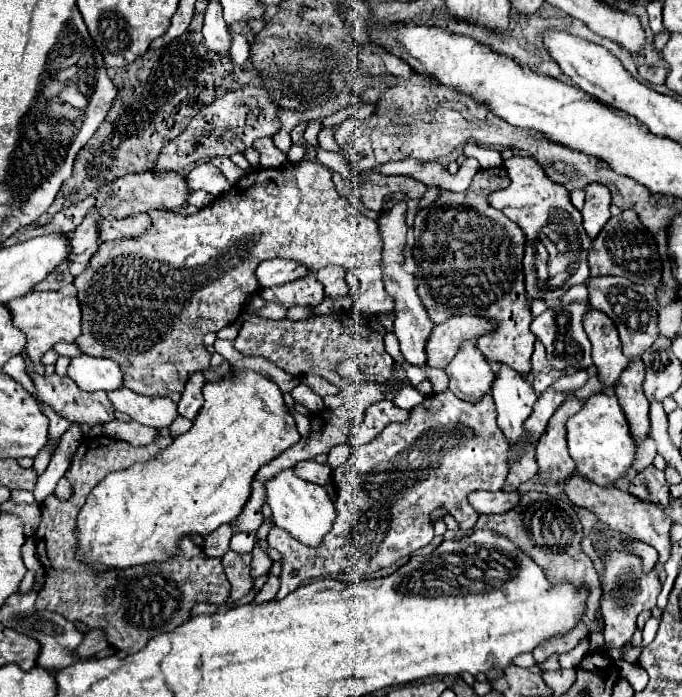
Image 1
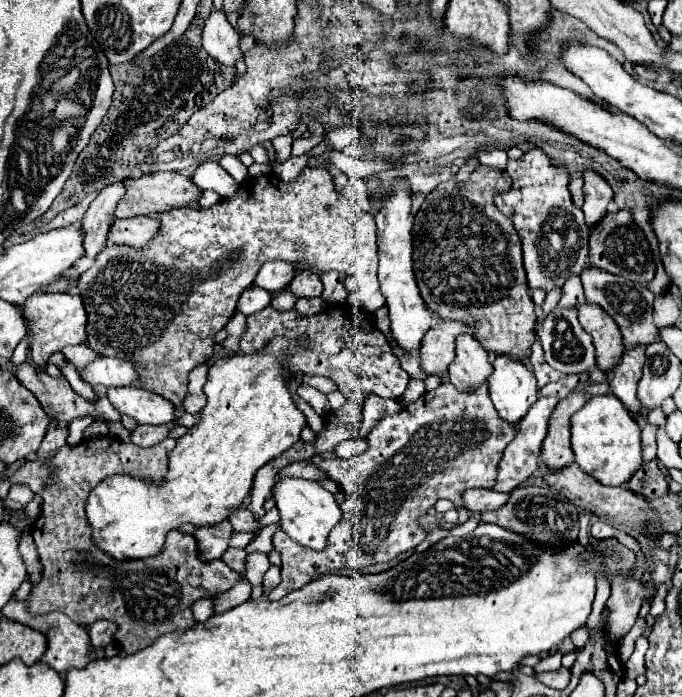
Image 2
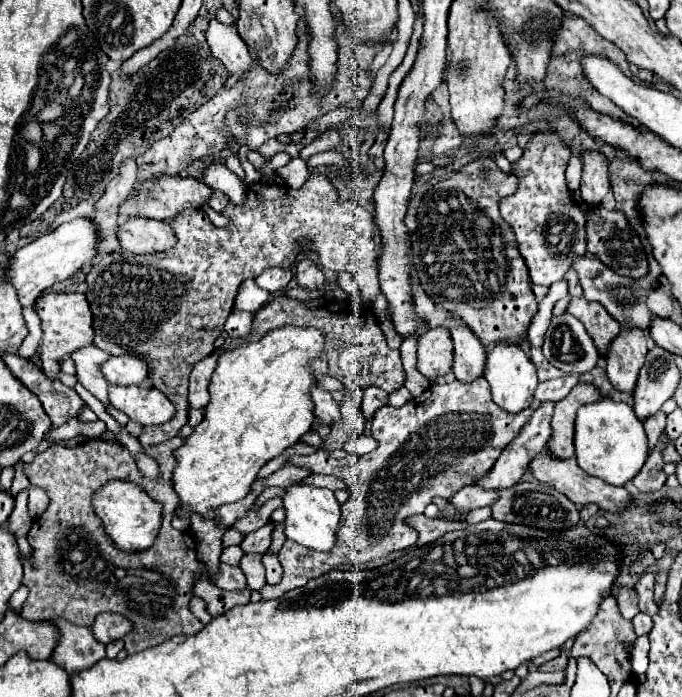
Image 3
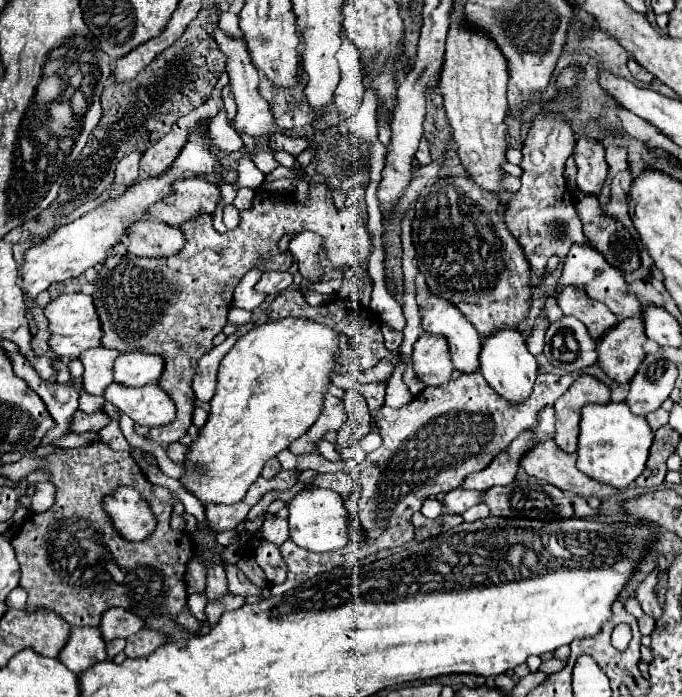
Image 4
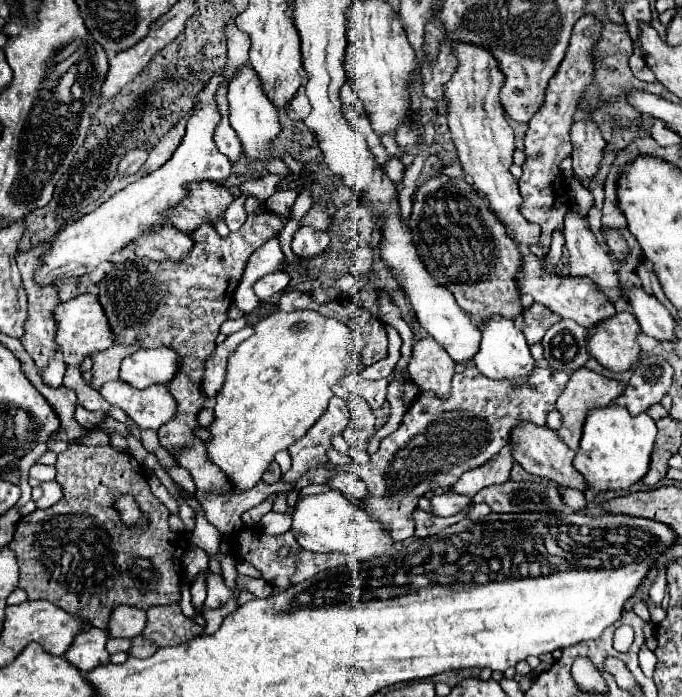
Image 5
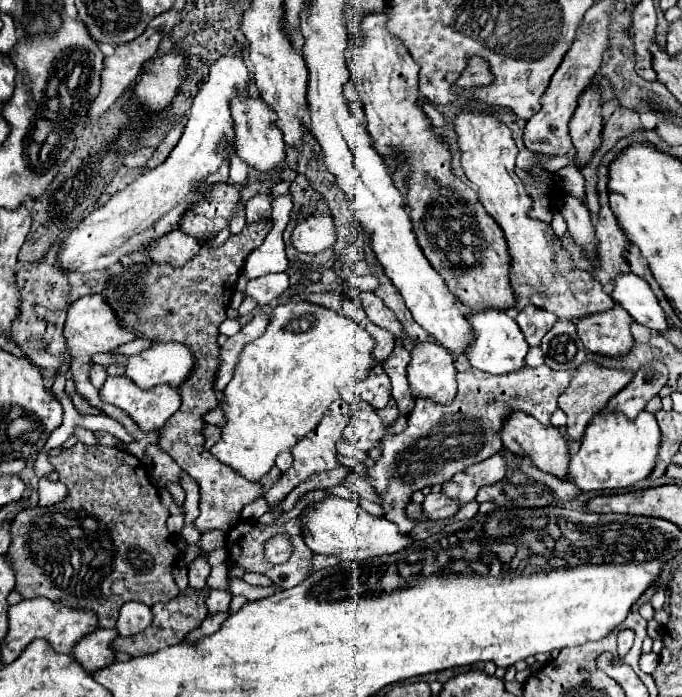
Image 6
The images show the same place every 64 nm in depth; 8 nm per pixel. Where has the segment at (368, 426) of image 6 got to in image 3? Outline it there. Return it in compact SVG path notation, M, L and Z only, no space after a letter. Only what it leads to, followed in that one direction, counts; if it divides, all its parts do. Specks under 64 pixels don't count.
M348 390L342 402L342 420L332 426L332 434L326 438L326 450L344 450L346 442L364 434L366 416L362 412L362 390Z

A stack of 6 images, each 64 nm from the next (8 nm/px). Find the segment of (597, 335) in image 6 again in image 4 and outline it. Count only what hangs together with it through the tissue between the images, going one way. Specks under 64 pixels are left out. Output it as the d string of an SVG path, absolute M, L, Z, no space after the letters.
M640 318L620 320L616 328L612 328L612 332L608 332L600 344L596 344L600 368L620 384L630 382L644 360L644 342L646 334Z

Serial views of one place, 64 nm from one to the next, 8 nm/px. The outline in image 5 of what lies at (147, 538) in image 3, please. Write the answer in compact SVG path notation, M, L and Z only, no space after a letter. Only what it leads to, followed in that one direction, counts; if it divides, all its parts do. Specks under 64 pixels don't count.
M120 496L118 500L116 500L116 508L118 508L118 512L120 512L120 518L124 520L124 524L134 524L134 526L138 526L140 522L142 522L142 512L138 510L138 504L134 502L134 498L132 496Z

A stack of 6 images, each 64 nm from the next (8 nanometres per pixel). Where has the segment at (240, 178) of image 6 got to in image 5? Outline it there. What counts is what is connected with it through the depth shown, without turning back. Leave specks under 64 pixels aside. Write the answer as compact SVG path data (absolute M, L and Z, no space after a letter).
M220 104L220 110L222 110L222 114L224 114L224 120L220 122L220 126L218 126L218 130L216 130L214 140L216 140L218 150L220 150L222 154L226 154L226 156L228 156L228 160L230 160L232 164L236 164L236 162L240 160L240 156L242 156L242 148L240 148L240 142L238 142L236 132L234 132L234 130L232 130L232 126L228 124L226 104Z

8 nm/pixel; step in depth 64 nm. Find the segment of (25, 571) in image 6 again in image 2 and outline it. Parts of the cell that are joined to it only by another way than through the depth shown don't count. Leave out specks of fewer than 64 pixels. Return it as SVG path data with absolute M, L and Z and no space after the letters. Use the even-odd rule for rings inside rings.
M112 436L86 438L78 446L62 446L50 458L38 458L26 462L12 476L12 484L28 484L32 492L44 498L44 508L32 528L32 538L40 556L42 576L38 584L32 584L28 598L28 612L32 616L46 612L64 612L80 626L90 626L96 618L114 620L120 630L116 640L126 638L122 648L126 654L134 654L156 638L182 630L194 624L190 606L198 598L226 592L240 582L236 570L228 568L222 560L202 562L196 552L196 540L190 534L174 530L166 536L166 546L158 556L144 560L118 562L96 548L90 538L90 524L86 518L86 502L94 484L114 474L134 474L144 482L164 484L168 472L168 454L176 446L174 438L166 438L160 444L140 448L124 444ZM46 478L54 478L54 484L46 484Z

